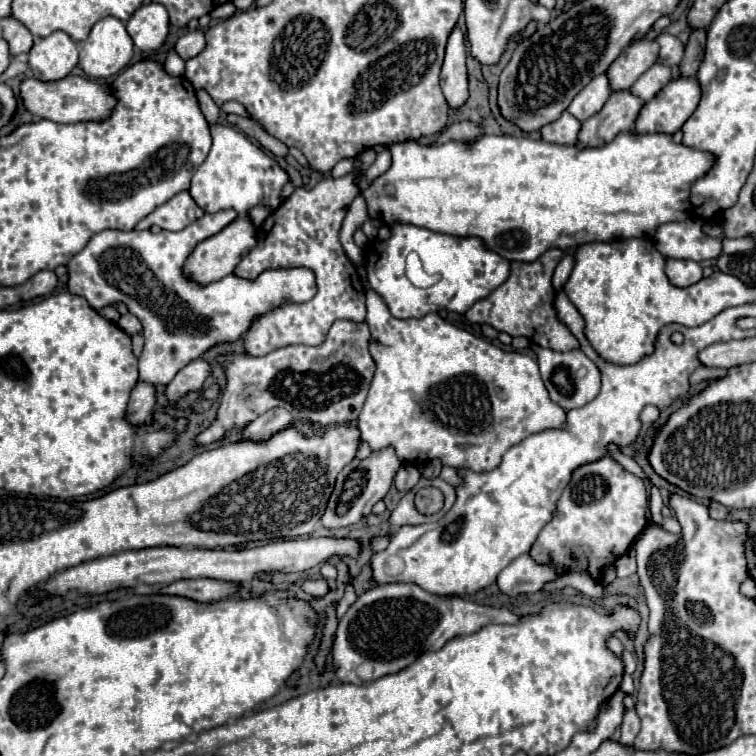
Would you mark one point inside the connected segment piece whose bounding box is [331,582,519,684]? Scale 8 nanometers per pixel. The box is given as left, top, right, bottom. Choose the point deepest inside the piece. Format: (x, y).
(386, 628)

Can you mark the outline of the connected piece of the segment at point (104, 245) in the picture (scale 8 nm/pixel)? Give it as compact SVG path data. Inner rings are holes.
M221 210L205 214L179 232L161 230L159 234L153 234L149 230L103 230L69 260L71 294L83 296L95 310L125 302L129 312L143 324L145 346L139 356L139 380L169 384L185 364L199 358L209 348L243 338L255 318L277 306L289 302L301 304L313 298L313 292L317 290L315 274L305 266L269 268L253 280L232 273L207 286L185 276L183 264L195 246L221 232L235 218L235 210Z

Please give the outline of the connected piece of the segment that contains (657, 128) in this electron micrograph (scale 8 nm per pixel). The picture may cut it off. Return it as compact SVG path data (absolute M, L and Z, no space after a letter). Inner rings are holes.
M697 78L671 80L653 100L649 100L635 122L639 132L671 132L675 134L695 112L701 100Z

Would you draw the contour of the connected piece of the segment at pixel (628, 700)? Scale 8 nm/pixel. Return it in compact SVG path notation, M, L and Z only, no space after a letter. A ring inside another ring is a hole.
M626 694L623 703L627 712L625 712L625 718L623 718L623 724L621 724L621 738L619 738L619 742L621 742L621 746L629 748L633 744L635 736L639 734L639 716L635 712L635 702L632 696Z

